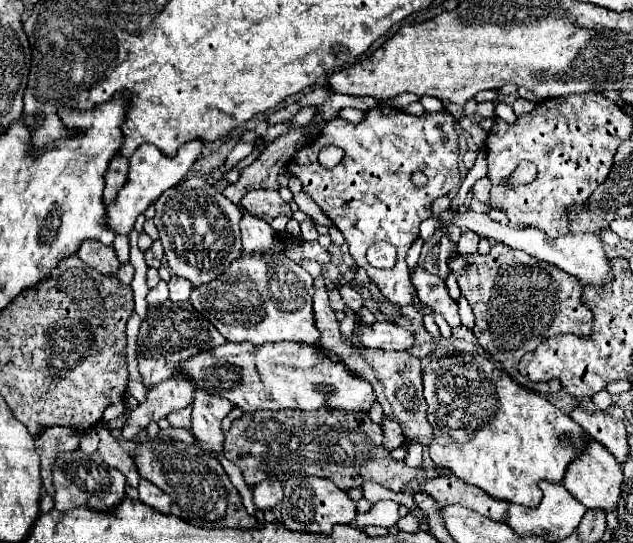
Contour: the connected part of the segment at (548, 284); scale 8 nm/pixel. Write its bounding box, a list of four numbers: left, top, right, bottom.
[449,243,593,394]

